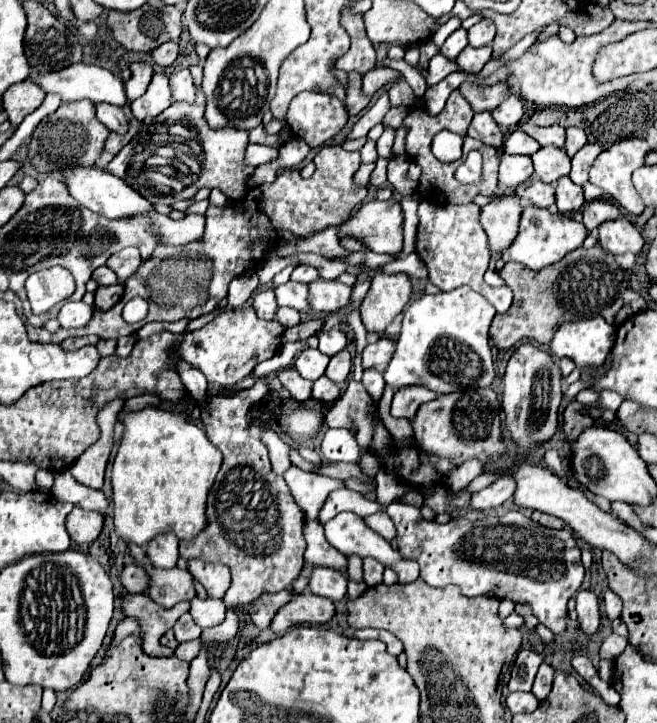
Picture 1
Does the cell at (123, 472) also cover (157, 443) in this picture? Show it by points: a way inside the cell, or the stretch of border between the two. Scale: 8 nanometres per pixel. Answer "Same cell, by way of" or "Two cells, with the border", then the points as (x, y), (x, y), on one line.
Same cell, by way of (142, 456)

